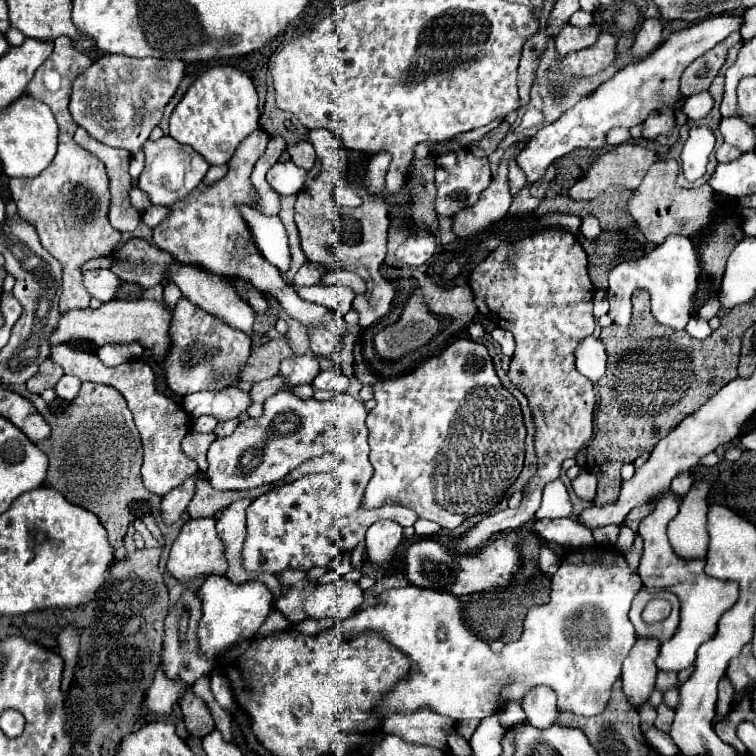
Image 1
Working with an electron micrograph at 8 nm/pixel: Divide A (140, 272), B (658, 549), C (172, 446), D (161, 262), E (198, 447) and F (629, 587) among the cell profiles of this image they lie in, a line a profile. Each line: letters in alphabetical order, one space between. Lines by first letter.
A D
B
C
E
F

